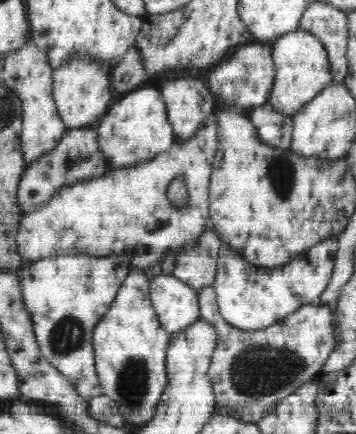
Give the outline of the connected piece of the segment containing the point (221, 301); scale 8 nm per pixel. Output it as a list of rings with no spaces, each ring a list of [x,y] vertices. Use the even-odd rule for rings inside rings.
[[[336,238],[310,247],[301,260],[278,268],[251,265],[226,243],[219,252],[217,275],[213,288],[222,317],[239,330],[261,330],[280,322],[305,305],[319,305],[320,295],[327,288],[335,265],[338,242]]]

